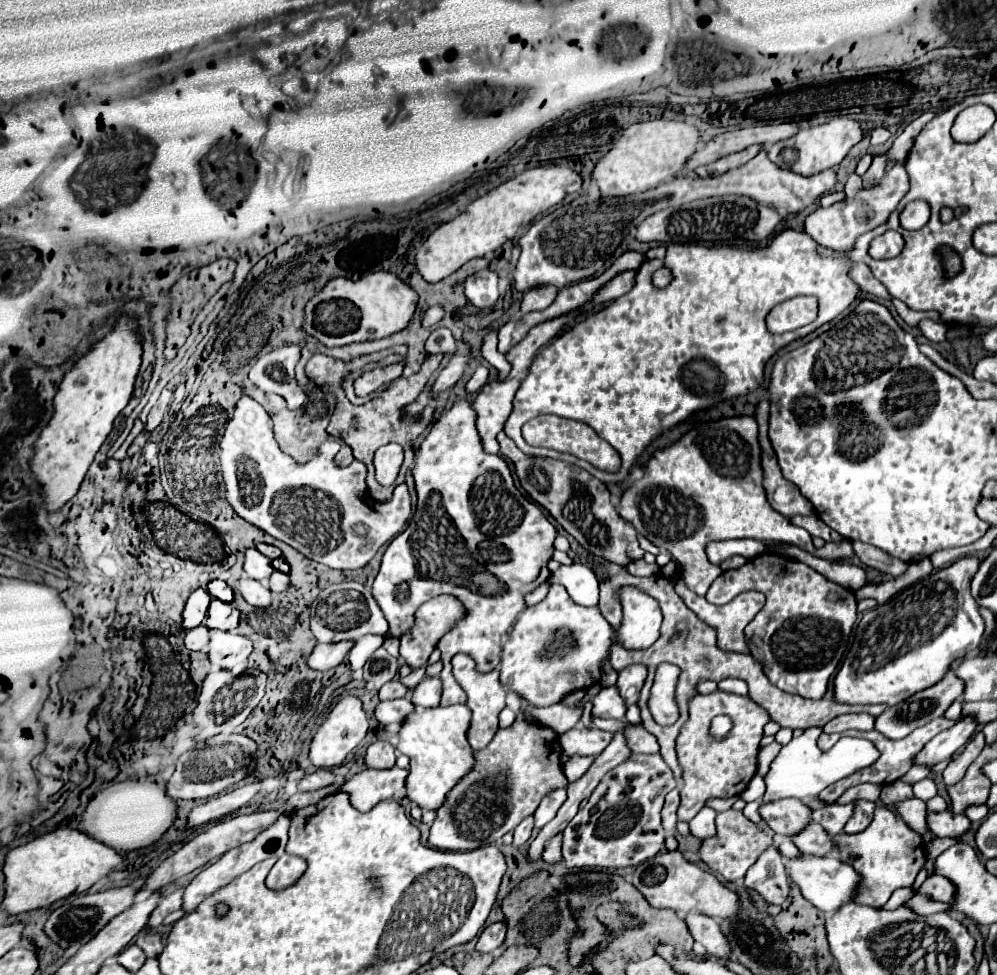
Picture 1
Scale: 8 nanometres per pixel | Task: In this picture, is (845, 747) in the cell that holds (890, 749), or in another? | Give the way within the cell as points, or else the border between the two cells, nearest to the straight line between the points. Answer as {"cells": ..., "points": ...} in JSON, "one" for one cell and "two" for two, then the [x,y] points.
{"cells":"two","points":[[851,775],[855,774],[858,770],[871,766],[879,758],[879,750],[872,742],[858,737],[843,737],[828,751],[820,750],[818,745]]}

